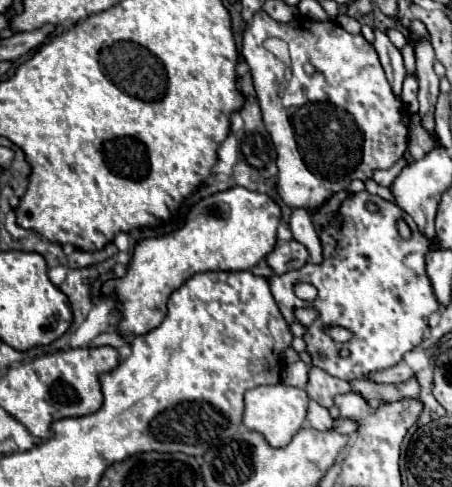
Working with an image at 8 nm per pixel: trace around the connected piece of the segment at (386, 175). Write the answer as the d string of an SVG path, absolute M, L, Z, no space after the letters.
M401 158L393 167L388 170L377 170L373 174L373 179L381 186L390 187L391 183L407 164L405 158Z

